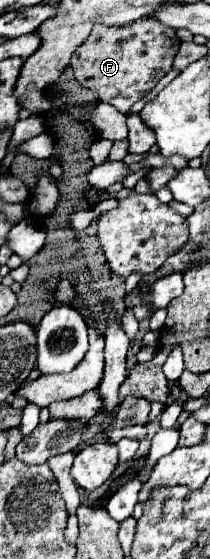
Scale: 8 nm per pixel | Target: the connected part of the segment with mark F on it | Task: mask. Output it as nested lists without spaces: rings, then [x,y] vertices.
[[[138,18],[124,26],[96,24],[84,44],[72,54],[70,66],[80,86],[96,90],[102,102],[108,102],[126,114],[166,72],[172,70],[178,48],[180,40],[176,30],[156,22],[154,18]]]

